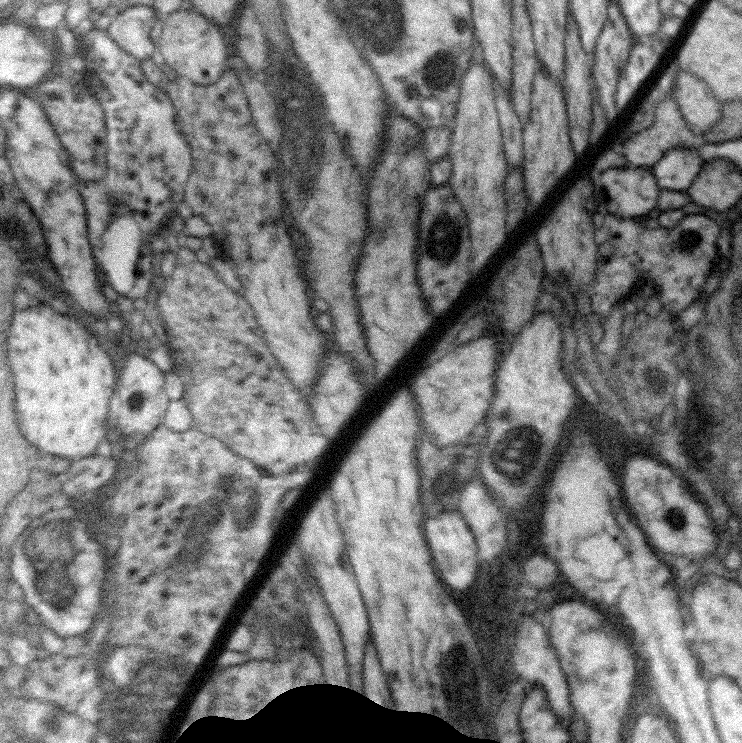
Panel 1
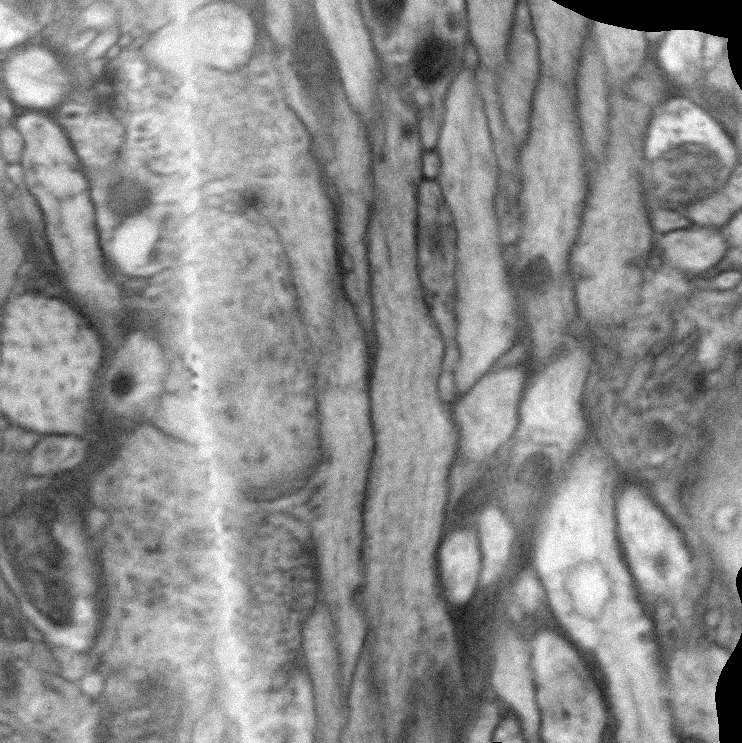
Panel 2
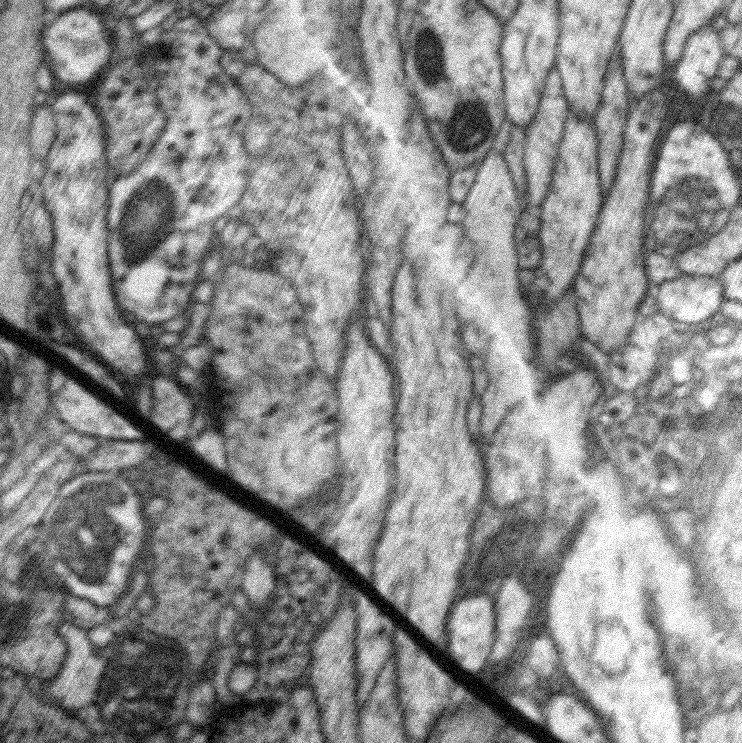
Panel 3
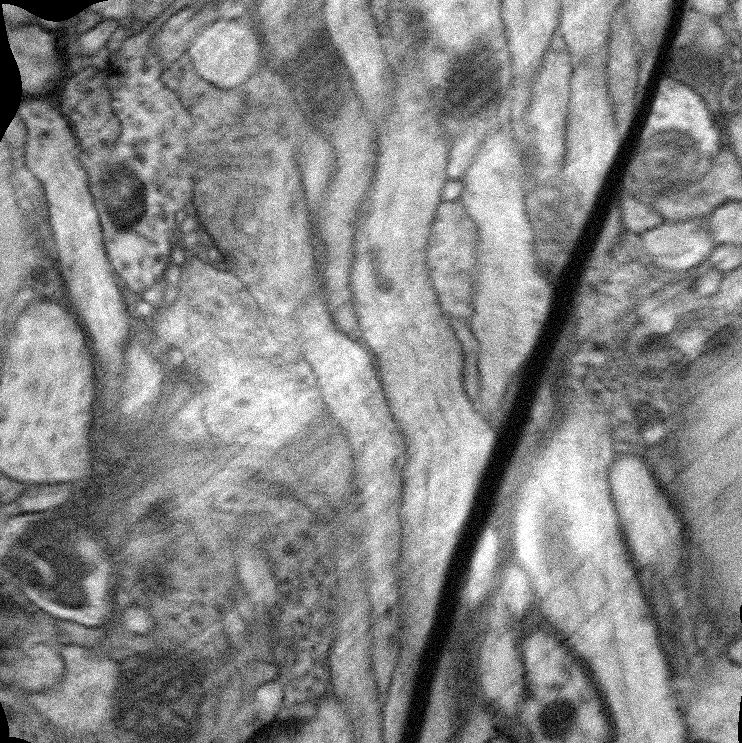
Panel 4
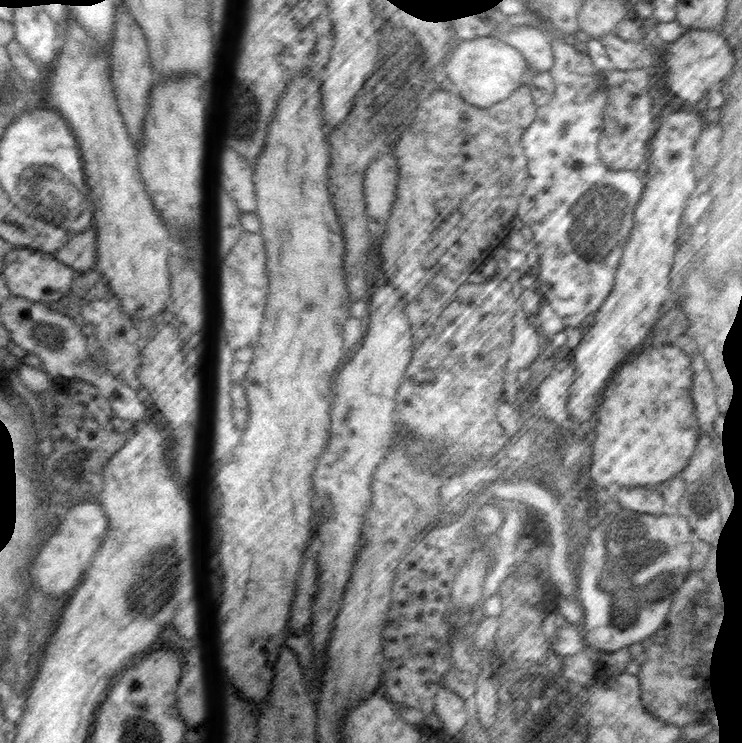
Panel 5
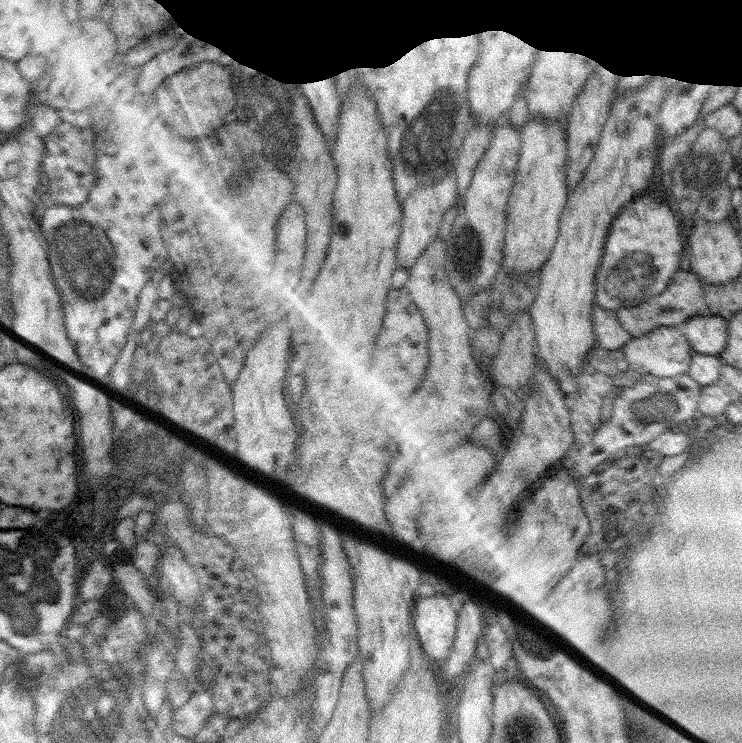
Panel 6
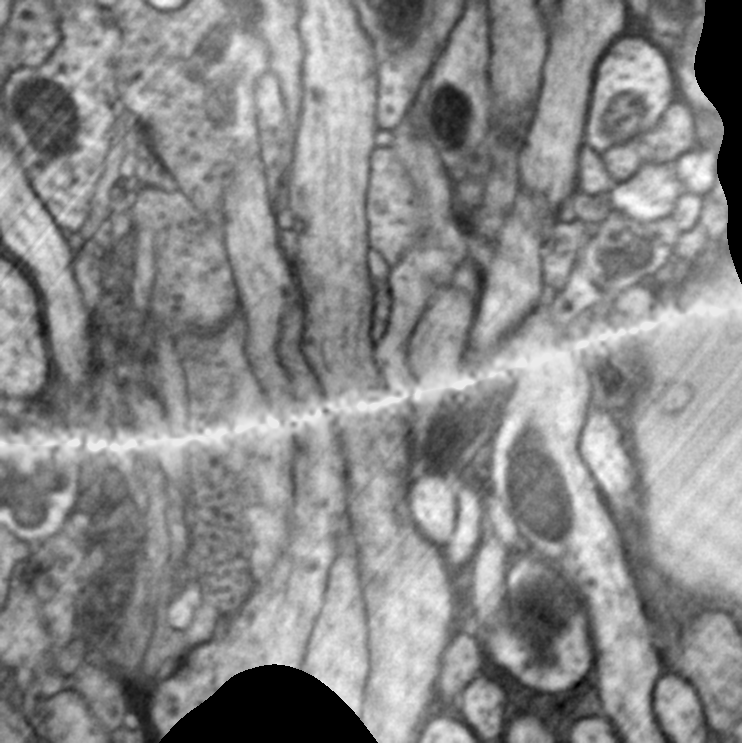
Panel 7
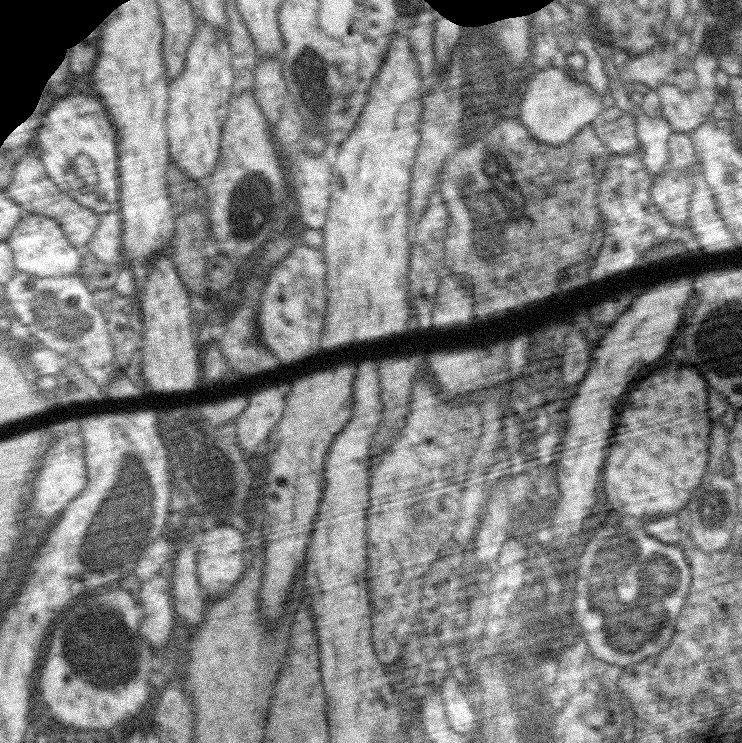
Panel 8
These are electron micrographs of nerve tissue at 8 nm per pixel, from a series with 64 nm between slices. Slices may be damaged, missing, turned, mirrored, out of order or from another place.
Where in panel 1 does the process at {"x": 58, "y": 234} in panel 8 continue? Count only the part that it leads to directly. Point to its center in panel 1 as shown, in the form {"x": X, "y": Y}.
{"x": 626, "y": 193}

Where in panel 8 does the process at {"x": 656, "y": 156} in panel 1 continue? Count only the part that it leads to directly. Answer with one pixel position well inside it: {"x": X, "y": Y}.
{"x": 29, "y": 187}

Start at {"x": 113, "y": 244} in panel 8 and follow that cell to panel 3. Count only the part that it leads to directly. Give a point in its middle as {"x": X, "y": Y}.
{"x": 660, "y": 269}

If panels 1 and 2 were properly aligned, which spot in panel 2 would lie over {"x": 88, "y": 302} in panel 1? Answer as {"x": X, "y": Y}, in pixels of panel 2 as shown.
{"x": 87, "y": 288}

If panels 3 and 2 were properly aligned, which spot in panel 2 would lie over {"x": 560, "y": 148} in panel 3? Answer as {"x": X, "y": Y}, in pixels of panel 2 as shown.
{"x": 535, "y": 91}

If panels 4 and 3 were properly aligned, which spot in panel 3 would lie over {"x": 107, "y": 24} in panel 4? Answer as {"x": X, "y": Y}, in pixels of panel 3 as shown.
{"x": 163, "y": 5}

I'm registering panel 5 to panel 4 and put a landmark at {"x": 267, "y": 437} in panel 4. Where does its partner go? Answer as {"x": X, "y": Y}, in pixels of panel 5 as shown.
{"x": 452, "y": 465}

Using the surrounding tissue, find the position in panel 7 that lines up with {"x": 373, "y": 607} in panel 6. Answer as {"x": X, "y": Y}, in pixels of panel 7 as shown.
{"x": 363, "y": 501}

